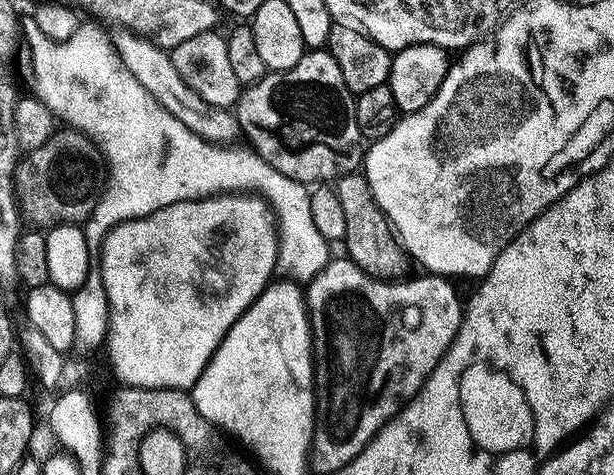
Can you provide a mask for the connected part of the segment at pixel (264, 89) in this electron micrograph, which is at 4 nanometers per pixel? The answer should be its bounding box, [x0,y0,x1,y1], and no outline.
[236,48,364,183]

